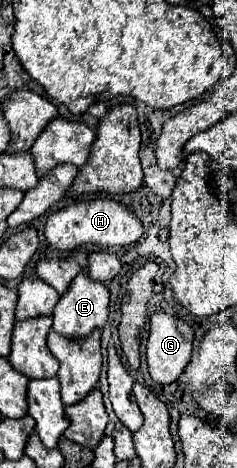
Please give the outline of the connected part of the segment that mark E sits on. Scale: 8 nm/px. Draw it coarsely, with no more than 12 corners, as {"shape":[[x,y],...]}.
{"shape":[[77,274],[53,310],[53,330],[85,338],[109,316],[103,282]]}

